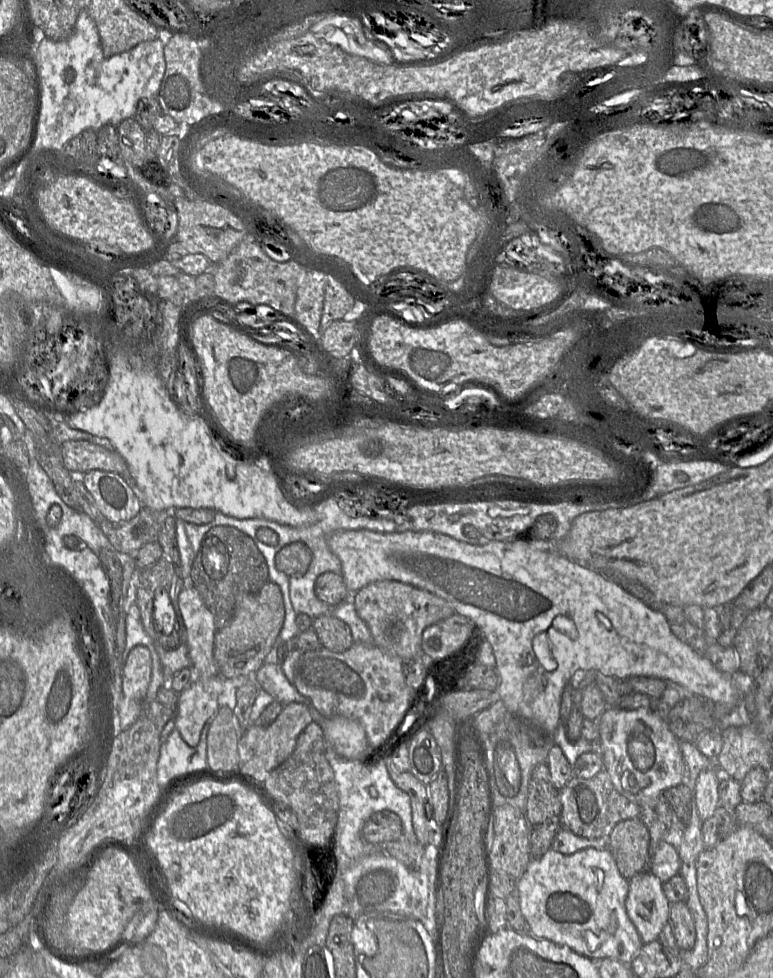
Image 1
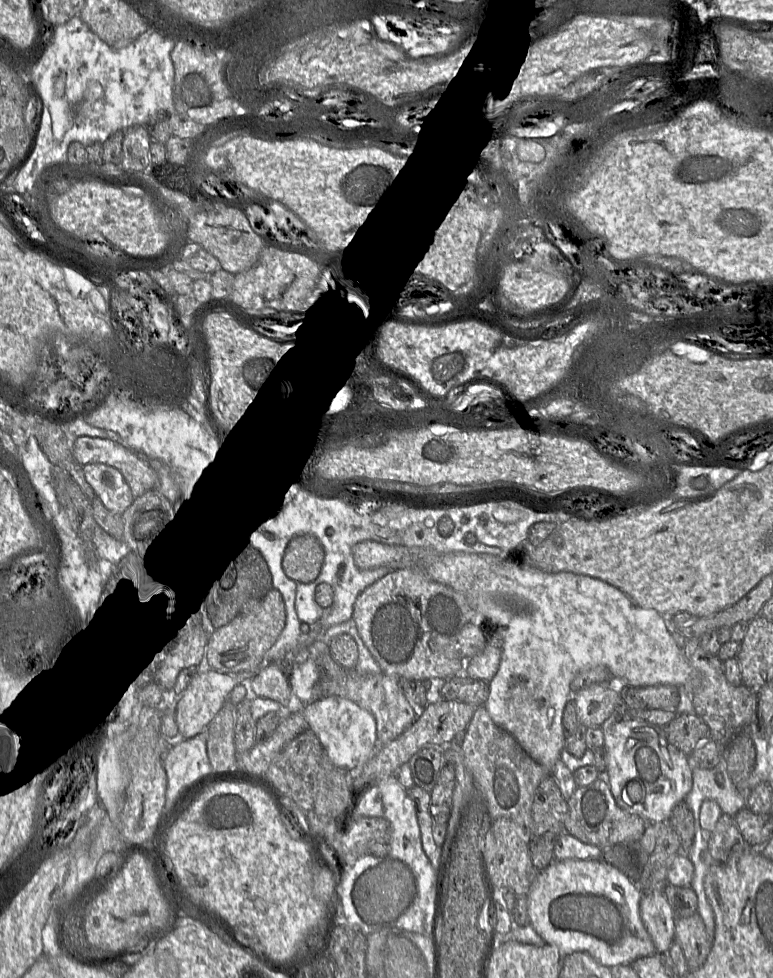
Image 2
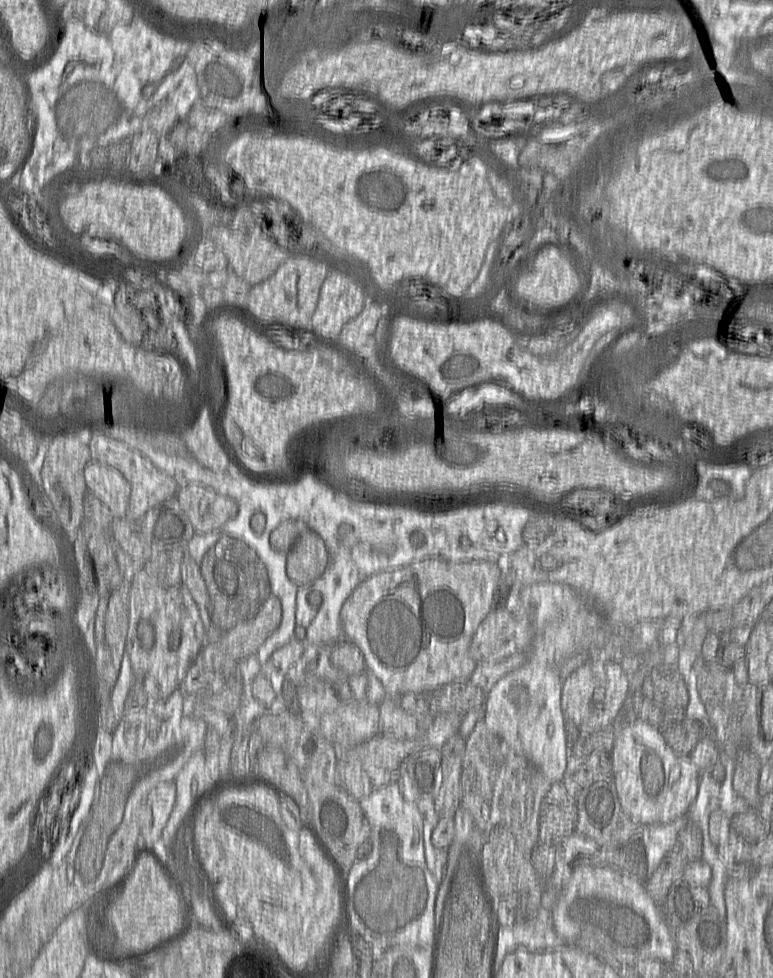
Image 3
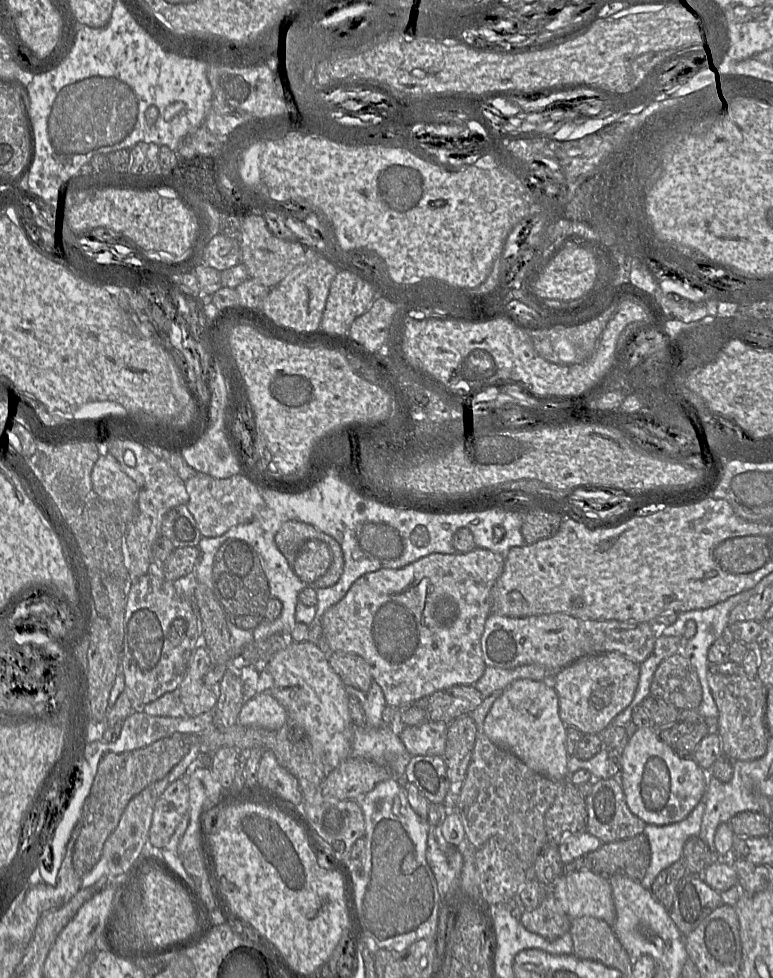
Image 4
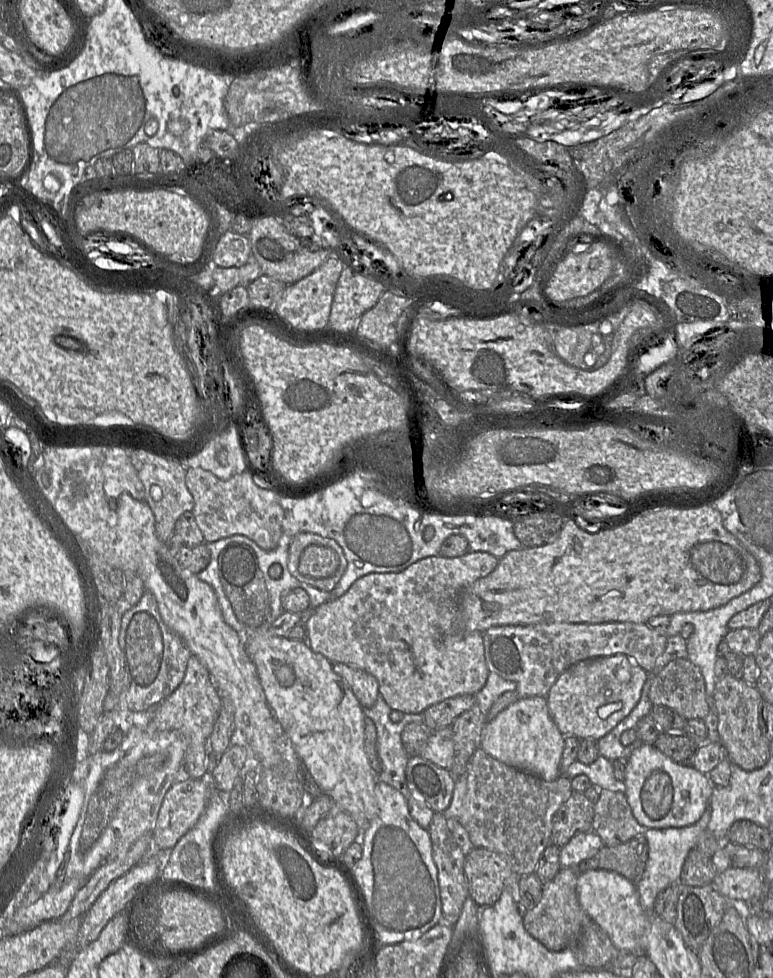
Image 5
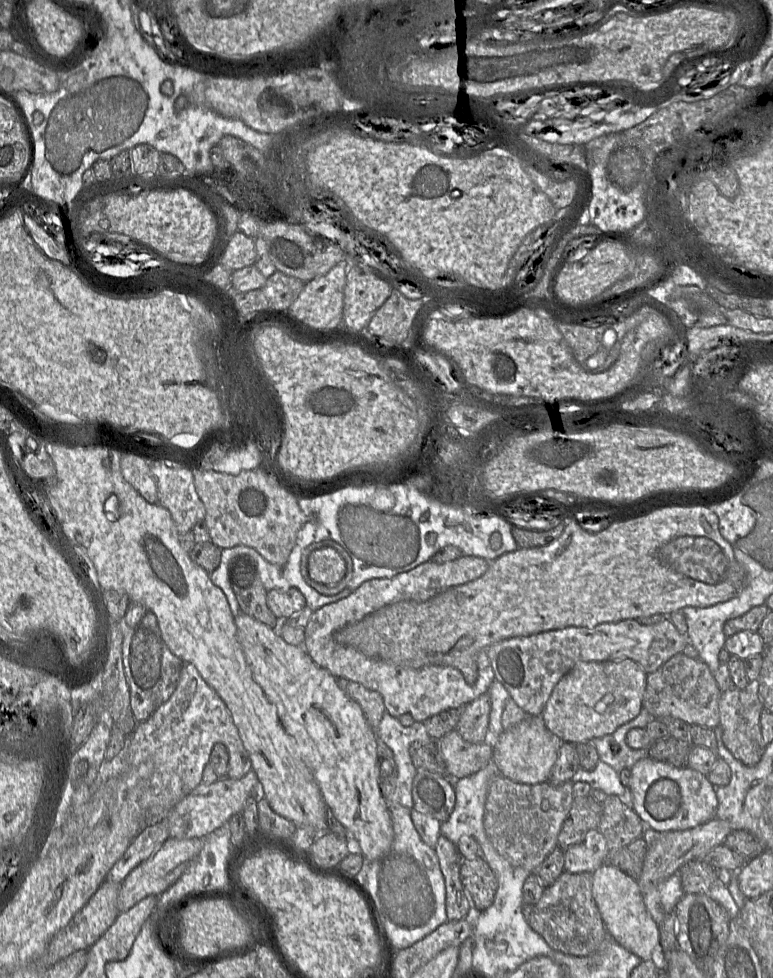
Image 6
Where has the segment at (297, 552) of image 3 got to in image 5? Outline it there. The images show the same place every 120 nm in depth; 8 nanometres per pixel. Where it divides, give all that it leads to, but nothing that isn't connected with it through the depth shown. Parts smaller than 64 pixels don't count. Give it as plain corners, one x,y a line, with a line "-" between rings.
310,545
302,553
298,570
313,579
332,576
339,567
339,558
329,547

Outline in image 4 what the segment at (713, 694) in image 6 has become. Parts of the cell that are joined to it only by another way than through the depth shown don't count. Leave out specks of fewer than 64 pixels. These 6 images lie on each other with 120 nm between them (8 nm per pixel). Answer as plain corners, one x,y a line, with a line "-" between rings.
677,653
663,660
654,673
650,695
678,710
697,710
702,700
702,689
689,659

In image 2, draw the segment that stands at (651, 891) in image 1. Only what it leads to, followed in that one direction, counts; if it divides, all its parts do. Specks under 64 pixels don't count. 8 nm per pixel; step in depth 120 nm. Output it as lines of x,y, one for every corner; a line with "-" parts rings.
664,892
642,894
640,915
657,952
667,952
674,941
676,919

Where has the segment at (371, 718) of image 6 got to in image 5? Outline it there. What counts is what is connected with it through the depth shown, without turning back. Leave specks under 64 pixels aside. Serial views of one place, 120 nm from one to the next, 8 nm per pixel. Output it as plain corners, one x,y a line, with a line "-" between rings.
334,663
332,667
349,685
364,709
375,704
380,693
378,681
373,675
343,663

